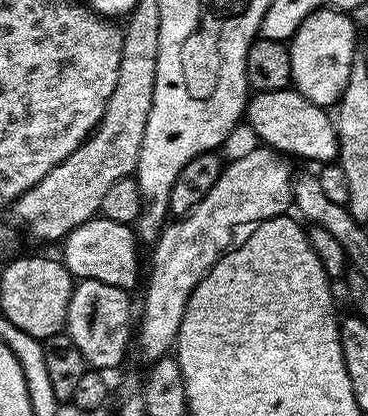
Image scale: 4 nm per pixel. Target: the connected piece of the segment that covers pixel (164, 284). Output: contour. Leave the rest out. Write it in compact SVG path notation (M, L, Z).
M260 149L247 151L242 158L235 159L230 166L228 163L222 169L219 180L215 180L211 192L207 192L207 196L203 196L203 200L195 204L193 211L184 218L170 221L162 229L156 242L152 243L153 259L150 262L148 259L147 262L149 280L145 284L145 299L139 302L139 325L135 330L136 341L137 339L141 341L141 350L149 360L164 358L174 349L179 324L183 320L183 312L187 308L187 300L191 292L199 284L199 280L203 280L205 273L224 256L226 250L234 245L235 239L242 233L241 226L252 228L259 222L280 218L288 211L285 209L290 209L295 174L289 171L288 164L284 162L286 159L278 151Z

